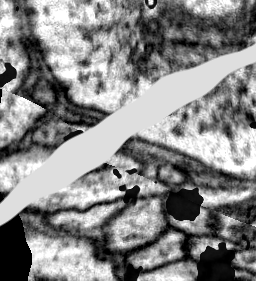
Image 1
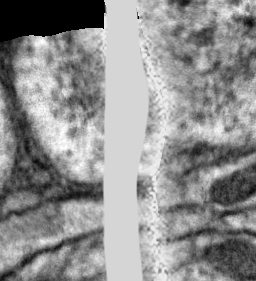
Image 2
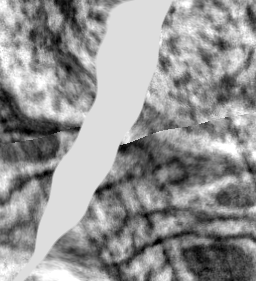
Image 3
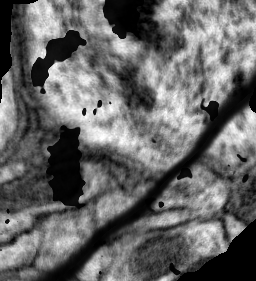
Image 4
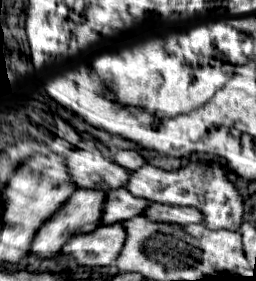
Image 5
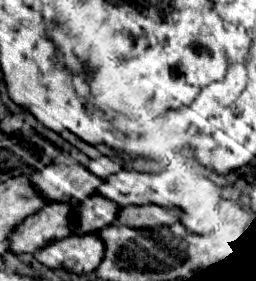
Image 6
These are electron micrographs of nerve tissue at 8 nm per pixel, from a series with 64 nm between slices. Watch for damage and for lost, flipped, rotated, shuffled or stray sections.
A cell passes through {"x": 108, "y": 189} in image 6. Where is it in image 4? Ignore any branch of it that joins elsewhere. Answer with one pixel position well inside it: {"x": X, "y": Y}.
{"x": 190, "y": 186}

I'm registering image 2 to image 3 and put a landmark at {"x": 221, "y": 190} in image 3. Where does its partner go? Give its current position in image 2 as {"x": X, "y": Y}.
{"x": 211, "y": 186}

